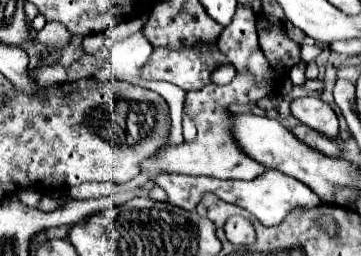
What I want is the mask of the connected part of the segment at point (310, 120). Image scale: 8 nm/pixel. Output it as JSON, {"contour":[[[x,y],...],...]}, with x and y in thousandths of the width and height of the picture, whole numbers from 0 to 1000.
{"contour":[[[875,375],[820,383],[803,406],[803,430],[837,484],[898,523],[903,539],[936,531],[936,461],[931,461],[925,430],[886,383],[875,383]]]}

